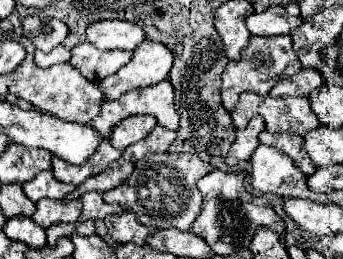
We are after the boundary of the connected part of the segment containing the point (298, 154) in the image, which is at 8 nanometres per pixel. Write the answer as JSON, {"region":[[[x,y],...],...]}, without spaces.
{"region":[[[264,130],[258,136],[258,142],[266,144],[266,146],[272,146],[272,148],[284,152],[284,154],[288,154],[292,158],[294,166],[300,168],[306,176],[310,176],[310,174],[316,172],[316,166],[310,162],[310,158],[306,156],[306,152],[302,148],[302,138],[300,136],[286,134],[286,132],[282,132],[282,134],[270,134],[270,132]]]}

